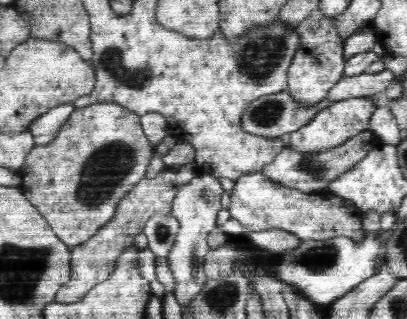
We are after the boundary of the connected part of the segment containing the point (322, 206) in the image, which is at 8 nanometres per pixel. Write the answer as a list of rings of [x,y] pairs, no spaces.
[[[252,171],[235,181],[236,186],[230,192],[232,202],[228,211],[232,218],[252,226],[252,230],[280,227],[299,239],[323,241],[346,238],[354,244],[362,244],[366,240],[367,235],[362,228],[364,213],[348,198],[340,197],[330,190],[322,193],[297,191],[268,178],[262,171]]]

